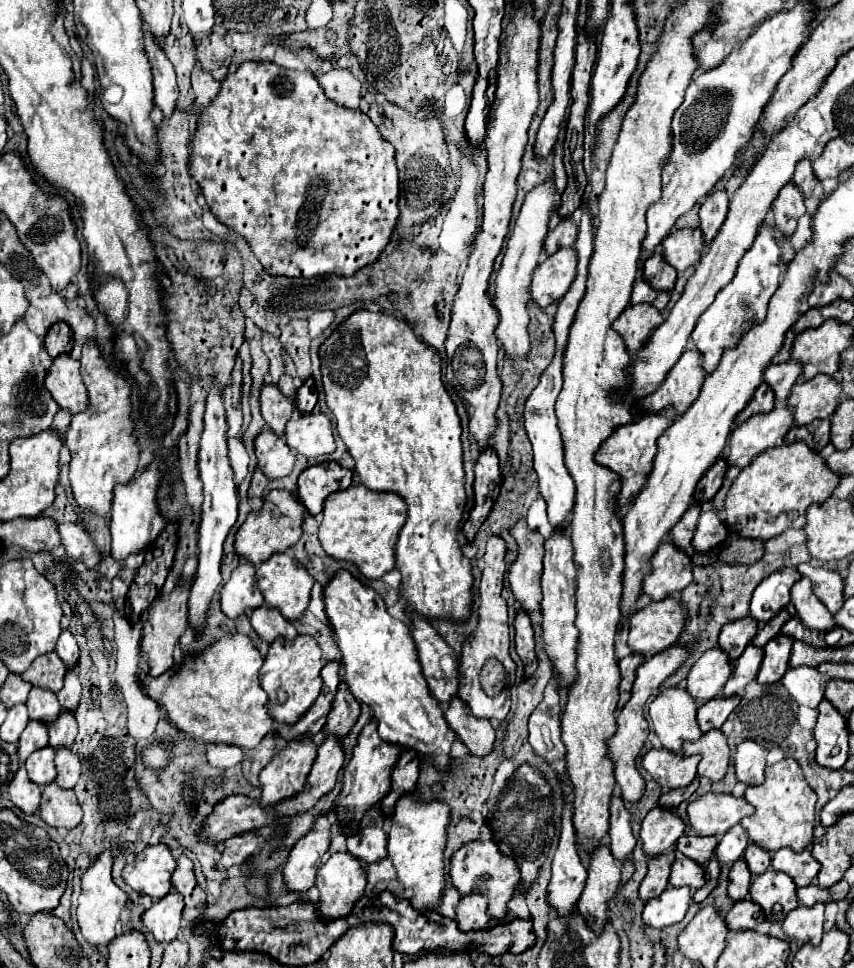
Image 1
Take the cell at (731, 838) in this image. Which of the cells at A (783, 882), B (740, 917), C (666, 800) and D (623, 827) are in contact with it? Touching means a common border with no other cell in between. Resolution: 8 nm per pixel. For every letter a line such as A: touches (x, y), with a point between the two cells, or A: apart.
A: apart
B: apart
C: apart
D: apart

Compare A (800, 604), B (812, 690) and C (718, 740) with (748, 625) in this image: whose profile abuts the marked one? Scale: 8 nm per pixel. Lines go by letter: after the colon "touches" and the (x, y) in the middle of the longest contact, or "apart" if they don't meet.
A: apart
B: apart
C: apart

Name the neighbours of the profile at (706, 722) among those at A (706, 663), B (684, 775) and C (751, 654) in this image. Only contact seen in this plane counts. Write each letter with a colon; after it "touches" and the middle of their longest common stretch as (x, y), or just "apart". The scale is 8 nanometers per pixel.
A: touches (709, 699)
B: apart
C: touches (730, 697)

